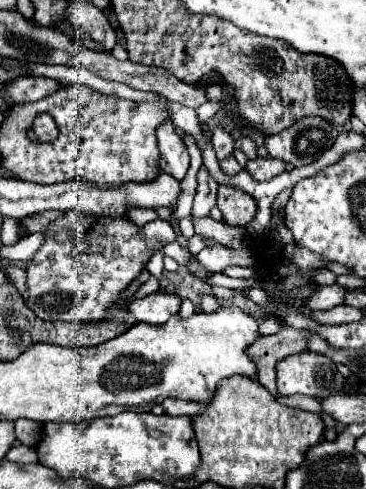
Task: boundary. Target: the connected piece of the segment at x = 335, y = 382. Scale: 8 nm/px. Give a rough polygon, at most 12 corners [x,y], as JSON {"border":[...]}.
{"border":[[314,352],[278,362],[278,392],[344,392],[336,364]]}

